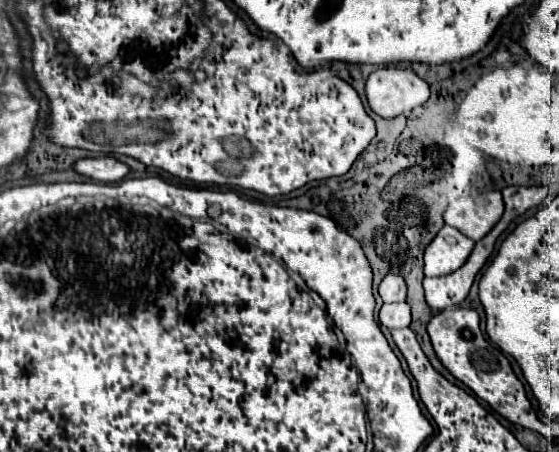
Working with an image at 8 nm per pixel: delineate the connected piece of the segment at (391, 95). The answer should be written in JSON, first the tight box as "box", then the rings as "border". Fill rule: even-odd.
{"box":[366,67,428,119],"border":[[[404,67],[378,69],[366,81],[368,105],[382,119],[406,115],[426,103],[428,97],[428,83]]]}

